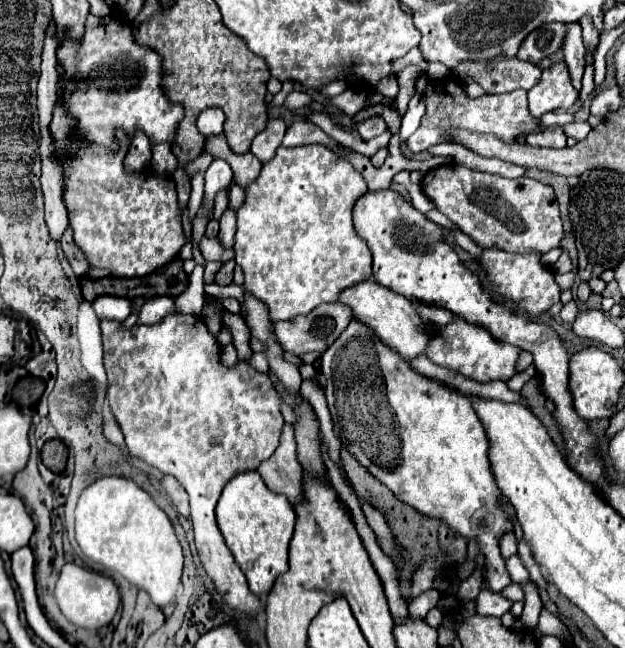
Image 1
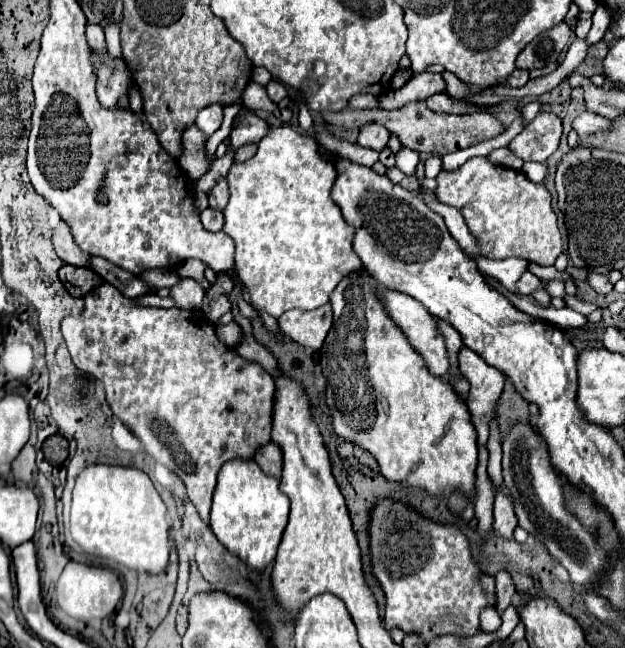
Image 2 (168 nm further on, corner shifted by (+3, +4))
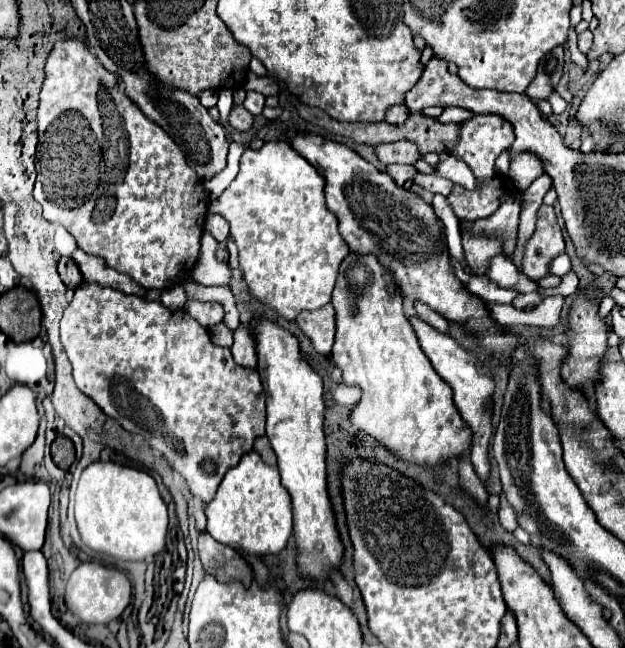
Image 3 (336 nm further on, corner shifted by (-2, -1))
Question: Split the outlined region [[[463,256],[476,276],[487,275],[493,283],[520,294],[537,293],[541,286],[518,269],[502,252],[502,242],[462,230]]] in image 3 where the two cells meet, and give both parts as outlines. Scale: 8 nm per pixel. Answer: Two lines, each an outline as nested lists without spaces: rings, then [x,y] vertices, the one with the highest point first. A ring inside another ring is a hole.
[[[462,230],[463,256],[476,276],[484,275],[487,261],[502,254],[502,242],[497,238],[487,238]]]
[[[503,253],[495,255],[487,261],[484,275],[487,275],[499,287],[513,289],[520,294],[537,293],[541,289],[538,282],[529,279],[522,270],[516,267],[513,260],[508,259]]]

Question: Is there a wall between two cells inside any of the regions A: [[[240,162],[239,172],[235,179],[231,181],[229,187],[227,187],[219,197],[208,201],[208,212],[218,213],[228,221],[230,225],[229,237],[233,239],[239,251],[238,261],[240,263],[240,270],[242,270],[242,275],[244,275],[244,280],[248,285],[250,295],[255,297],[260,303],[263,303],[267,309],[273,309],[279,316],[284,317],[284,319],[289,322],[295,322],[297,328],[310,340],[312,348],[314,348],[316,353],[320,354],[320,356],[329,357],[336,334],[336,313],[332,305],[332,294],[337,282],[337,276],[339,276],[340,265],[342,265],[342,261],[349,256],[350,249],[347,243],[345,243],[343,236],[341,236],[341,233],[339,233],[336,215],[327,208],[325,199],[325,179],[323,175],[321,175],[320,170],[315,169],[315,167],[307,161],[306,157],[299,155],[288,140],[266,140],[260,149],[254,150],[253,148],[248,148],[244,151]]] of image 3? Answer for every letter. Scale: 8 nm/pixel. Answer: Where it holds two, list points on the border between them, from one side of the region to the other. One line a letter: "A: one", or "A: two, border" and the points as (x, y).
A: two, border (331, 303), (327, 302), (318, 308), (305, 309), (294, 321)

